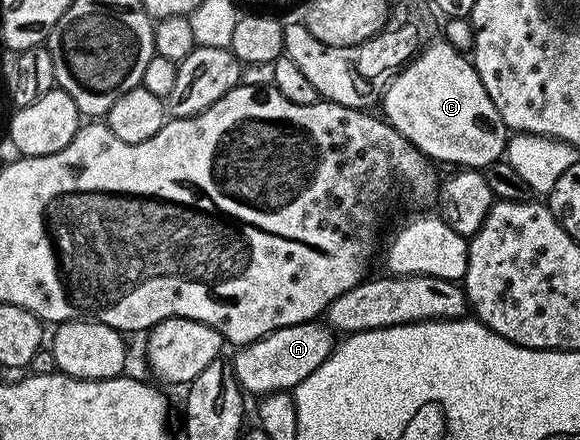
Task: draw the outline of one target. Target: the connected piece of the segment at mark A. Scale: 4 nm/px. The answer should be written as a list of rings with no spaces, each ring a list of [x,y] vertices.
[[[315,320],[284,326],[256,342],[243,344],[232,357],[236,379],[245,392],[261,397],[275,391],[290,391],[306,379],[335,351],[332,329]]]

